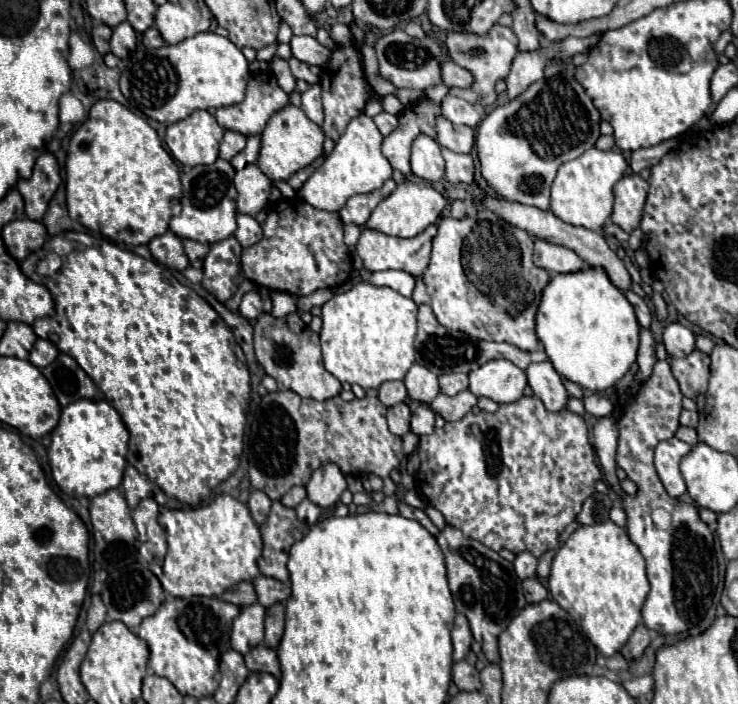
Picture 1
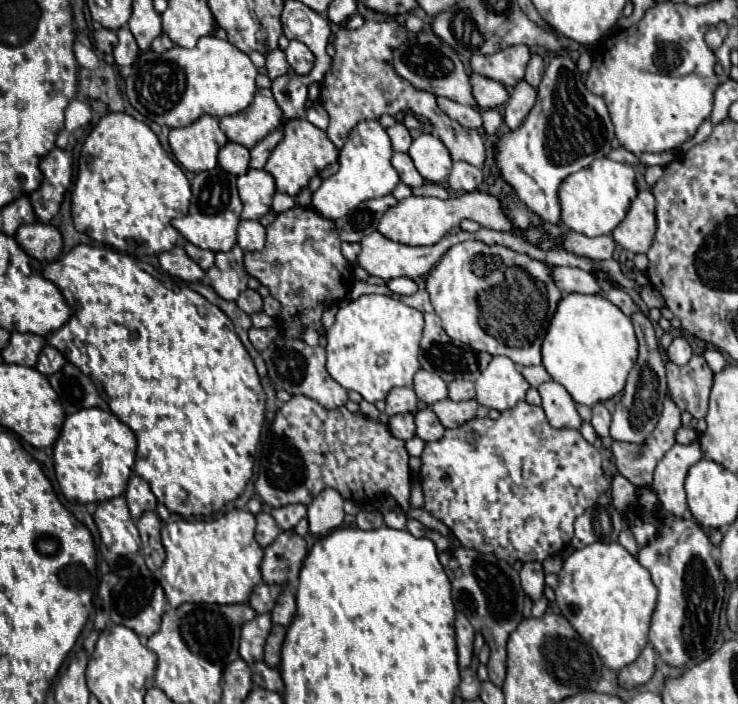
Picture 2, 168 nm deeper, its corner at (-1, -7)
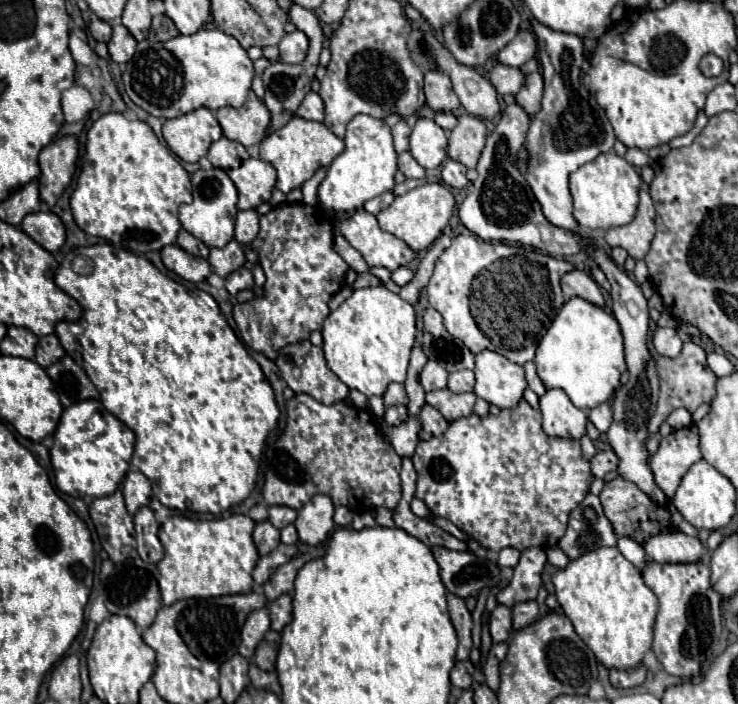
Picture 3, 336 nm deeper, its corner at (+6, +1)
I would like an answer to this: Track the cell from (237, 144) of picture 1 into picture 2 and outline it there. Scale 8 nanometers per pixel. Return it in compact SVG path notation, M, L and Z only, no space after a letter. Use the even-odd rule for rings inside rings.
M228 142L220 154L218 154L218 166L224 168L226 172L234 174L234 176L240 176L240 174L246 174L248 170L248 162L250 162L250 152L248 148L236 144L236 142Z

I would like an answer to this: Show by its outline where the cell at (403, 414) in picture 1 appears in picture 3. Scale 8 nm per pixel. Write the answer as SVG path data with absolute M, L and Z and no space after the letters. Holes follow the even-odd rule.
M391 406L391 408L387 408L385 422L389 426L399 426L405 420L407 420L407 408L405 406Z

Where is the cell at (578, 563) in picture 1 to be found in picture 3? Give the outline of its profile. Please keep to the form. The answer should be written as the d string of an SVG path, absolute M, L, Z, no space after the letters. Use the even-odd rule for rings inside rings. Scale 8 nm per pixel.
M599 548L567 564L551 576L561 610L571 620L575 632L607 668L633 670L641 664L653 642L657 598L645 586L639 568L623 558L619 548Z

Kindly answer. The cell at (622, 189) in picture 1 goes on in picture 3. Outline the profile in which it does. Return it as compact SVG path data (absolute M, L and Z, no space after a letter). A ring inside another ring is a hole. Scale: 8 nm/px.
M641 190L639 198L641 198L639 210L637 210L637 216L633 218L633 222L629 222L625 226L611 228L611 230L607 230L607 236L605 236L605 240L611 248L621 246L635 260L645 258L645 254L649 252L649 246L651 246L651 240L655 236L653 200L647 190Z

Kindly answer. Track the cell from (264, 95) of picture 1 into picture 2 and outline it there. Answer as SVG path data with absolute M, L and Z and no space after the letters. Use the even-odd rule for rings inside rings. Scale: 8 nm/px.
M258 88L254 102L232 116L220 118L220 128L228 140L252 148L264 136L282 126L282 110L276 104L270 88Z

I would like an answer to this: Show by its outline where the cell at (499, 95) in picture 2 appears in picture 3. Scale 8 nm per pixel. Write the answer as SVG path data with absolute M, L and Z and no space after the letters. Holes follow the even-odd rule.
M495 66L489 72L489 80L499 94L517 94L525 82L525 74L513 66Z

